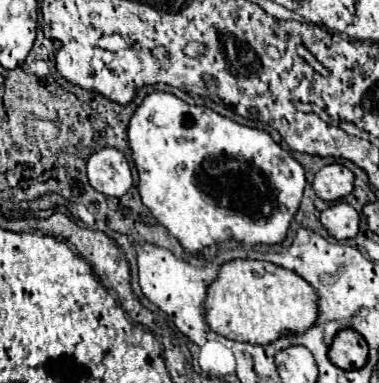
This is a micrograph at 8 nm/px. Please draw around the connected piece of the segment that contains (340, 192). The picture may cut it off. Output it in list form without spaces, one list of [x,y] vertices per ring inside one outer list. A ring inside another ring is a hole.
[[[341,164],[323,166],[313,180],[315,194],[325,202],[335,202],[353,192],[353,172]]]

